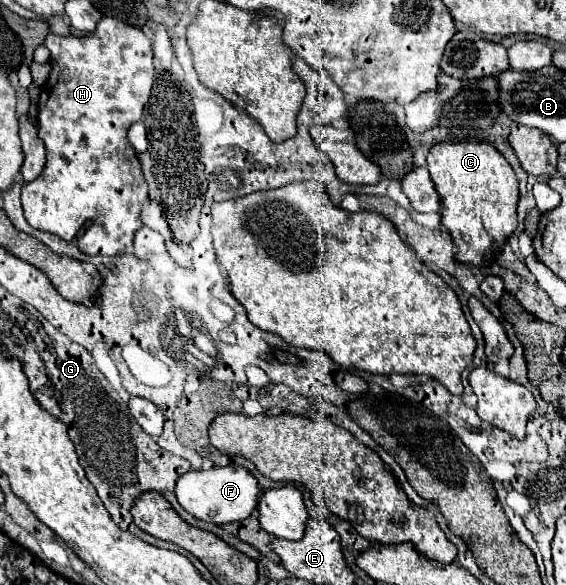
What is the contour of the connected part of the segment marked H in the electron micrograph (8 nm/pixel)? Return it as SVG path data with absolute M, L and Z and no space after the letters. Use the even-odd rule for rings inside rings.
M103 17L97 25L97 31L87 37L61 37L49 33L44 45L50 51L52 68L39 95L39 137L45 145L47 161L41 175L35 181L25 183L21 191L21 203L27 223L65 241L75 241L77 231L85 221L91 219L91 231L77 239L79 251L87 255L123 255L132 249L132 245L133 255L137 255L139 259L149 259L151 255L163 253L163 237L157 231L143 227L139 219L143 205L149 201L149 193L141 173L141 163L127 141L127 131L135 121L141 119L153 87L155 67L151 39L141 31L141 27L127 25L115 17Z

